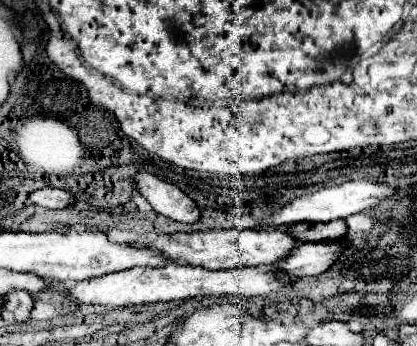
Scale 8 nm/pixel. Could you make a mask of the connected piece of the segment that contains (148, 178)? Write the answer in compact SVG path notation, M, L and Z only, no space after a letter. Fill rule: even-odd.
M137 171L133 175L133 181L141 197L151 203L157 213L181 223L195 223L199 219L199 209L195 201L189 199L173 183L167 183L165 179L159 179L149 171Z

